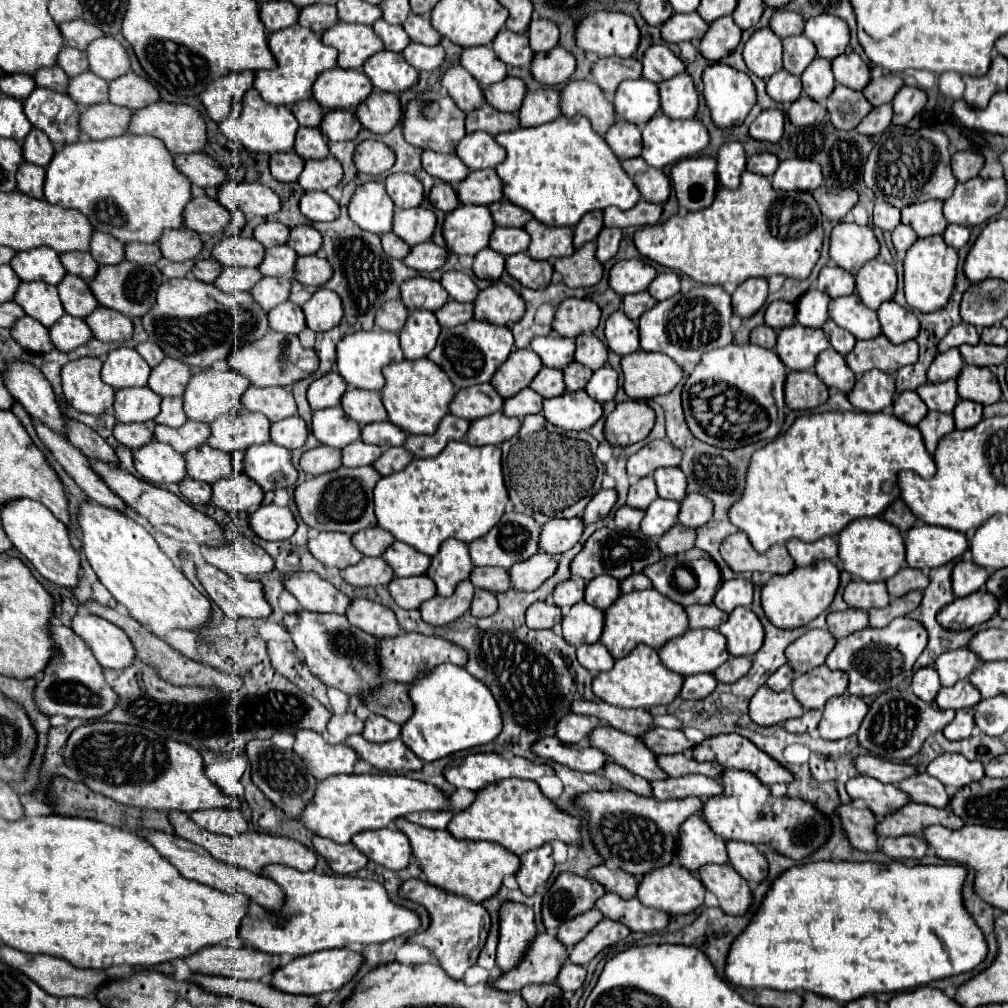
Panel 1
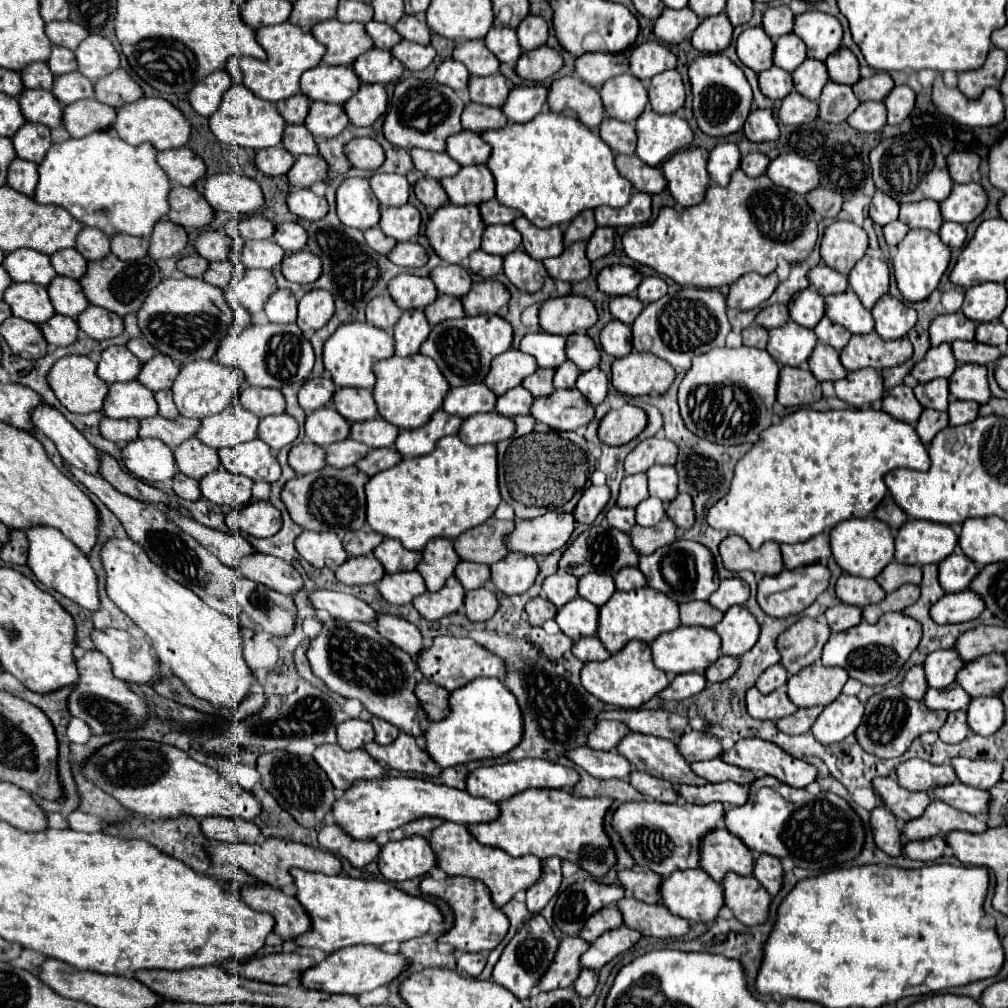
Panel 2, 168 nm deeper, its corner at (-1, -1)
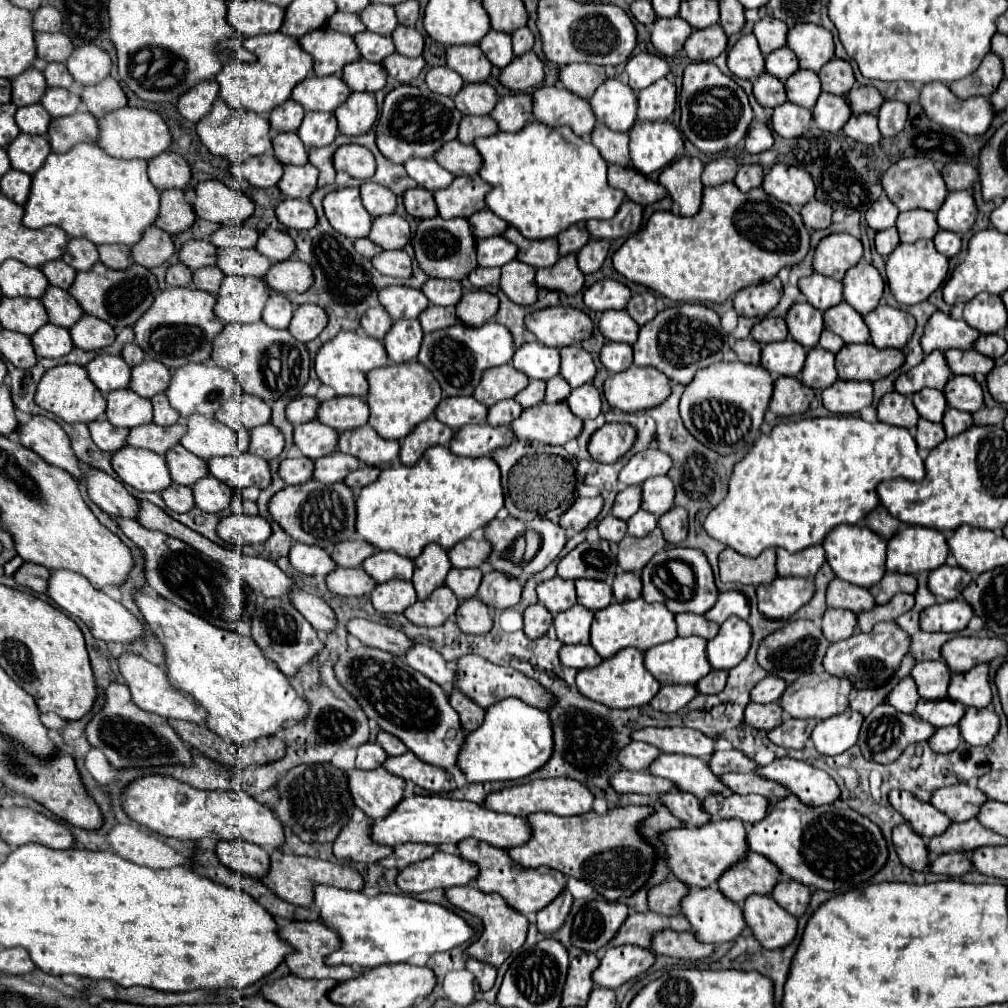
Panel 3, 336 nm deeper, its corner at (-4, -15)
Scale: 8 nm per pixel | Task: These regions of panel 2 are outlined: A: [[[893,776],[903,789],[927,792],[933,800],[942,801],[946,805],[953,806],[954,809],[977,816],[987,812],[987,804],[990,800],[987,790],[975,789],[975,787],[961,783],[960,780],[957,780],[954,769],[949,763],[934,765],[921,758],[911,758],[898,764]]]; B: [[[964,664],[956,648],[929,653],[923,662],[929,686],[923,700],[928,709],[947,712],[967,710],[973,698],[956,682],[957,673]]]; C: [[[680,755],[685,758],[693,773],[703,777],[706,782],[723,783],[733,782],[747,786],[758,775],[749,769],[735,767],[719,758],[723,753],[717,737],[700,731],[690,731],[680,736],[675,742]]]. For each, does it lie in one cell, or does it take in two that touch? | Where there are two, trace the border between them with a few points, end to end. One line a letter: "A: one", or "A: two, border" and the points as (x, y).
A: two, border (956, 780), (948, 784), (933, 785), (927, 792)
B: two, border (955, 682), (952, 682), (943, 689), (929, 688)
C: two, border (718, 758), (698, 760), (690, 764)

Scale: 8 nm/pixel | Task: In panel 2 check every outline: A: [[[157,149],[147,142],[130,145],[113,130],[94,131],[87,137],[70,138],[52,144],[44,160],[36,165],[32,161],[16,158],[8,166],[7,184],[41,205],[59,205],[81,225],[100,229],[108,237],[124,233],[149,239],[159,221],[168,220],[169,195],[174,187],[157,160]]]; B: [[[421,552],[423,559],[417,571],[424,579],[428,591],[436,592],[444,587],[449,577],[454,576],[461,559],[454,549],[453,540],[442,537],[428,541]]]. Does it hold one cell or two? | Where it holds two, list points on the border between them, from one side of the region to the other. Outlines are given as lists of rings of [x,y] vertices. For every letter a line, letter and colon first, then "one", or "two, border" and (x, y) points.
A: two, border (38, 165), (36, 170), (38, 179), (33, 198)
B: one

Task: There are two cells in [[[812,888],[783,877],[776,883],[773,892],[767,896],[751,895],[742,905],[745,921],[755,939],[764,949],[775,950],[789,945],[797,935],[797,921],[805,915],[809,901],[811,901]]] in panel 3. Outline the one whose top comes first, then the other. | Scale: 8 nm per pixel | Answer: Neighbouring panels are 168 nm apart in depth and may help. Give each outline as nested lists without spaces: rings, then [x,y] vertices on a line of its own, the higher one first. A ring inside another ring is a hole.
[[[783,877],[779,880],[779,883],[776,883],[770,897],[773,897],[773,900],[777,901],[777,904],[787,910],[788,913],[799,918],[805,915],[807,907],[809,907],[811,891],[812,888],[807,887],[807,885]]]
[[[751,895],[742,908],[752,935],[764,949],[780,949],[795,939],[798,919],[779,906],[770,895]]]

